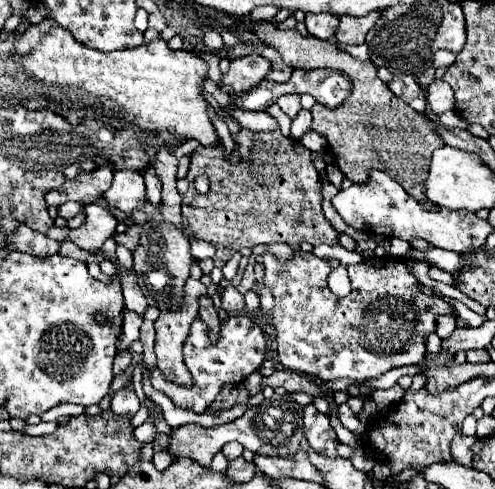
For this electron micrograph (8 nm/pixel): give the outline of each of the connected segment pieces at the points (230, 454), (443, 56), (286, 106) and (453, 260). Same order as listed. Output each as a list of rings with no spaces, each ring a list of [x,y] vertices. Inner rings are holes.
[[[237,441],[227,443],[221,450],[229,461],[242,456],[243,451],[243,446]]]
[[[438,50],[433,55],[432,65],[437,69],[441,67],[449,67],[454,63],[456,54],[447,50]]]
[[[285,94],[277,100],[279,108],[289,116],[289,118],[295,118],[297,112],[301,110],[301,104],[299,104],[299,94]]]
[[[429,246],[425,250],[425,260],[445,272],[455,272],[459,270],[459,260],[461,256],[457,252],[449,252],[449,250],[443,250],[443,248],[435,248],[435,246]]]

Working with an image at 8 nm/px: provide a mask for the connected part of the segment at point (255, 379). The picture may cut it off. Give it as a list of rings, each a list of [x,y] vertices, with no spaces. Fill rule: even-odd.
[[[254,372],[244,381],[244,386],[248,389],[250,396],[256,394],[258,389],[263,390],[262,380],[263,376],[258,372]]]

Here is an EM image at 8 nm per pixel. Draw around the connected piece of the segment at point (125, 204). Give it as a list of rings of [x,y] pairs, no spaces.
[[[117,170],[113,174],[113,184],[107,192],[103,192],[103,198],[123,210],[123,212],[133,212],[135,208],[145,206],[145,184],[143,176],[137,170]]]

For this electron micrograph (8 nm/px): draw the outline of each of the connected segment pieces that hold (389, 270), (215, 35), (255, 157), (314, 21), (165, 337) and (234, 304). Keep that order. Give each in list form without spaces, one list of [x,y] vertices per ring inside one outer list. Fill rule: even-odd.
[[[295,250],[291,260],[287,262],[279,262],[273,254],[263,254],[263,266],[265,266],[265,278],[263,284],[271,290],[275,306],[273,306],[273,328],[275,328],[275,340],[277,340],[277,356],[279,362],[283,364],[285,370],[297,370],[297,372],[305,372],[305,374],[313,374],[315,378],[321,380],[335,380],[335,378],[349,378],[355,382],[365,382],[371,378],[379,378],[381,374],[389,372],[391,368],[399,368],[399,366],[409,366],[409,364],[417,364],[425,358],[425,336],[435,332],[435,320],[439,314],[453,314],[453,308],[449,306],[447,300],[443,300],[441,296],[425,296],[417,290],[417,278],[407,270],[405,260],[403,258],[367,258],[361,264],[355,266],[347,266],[349,270],[349,280],[351,280],[351,292],[345,298],[337,298],[329,286],[327,286],[327,276],[333,268],[339,266],[339,260],[325,260],[325,258],[317,258],[315,254],[307,254],[303,250]]]
[[[209,30],[209,32],[205,34],[203,42],[205,42],[205,46],[207,46],[209,50],[213,50],[213,52],[221,52],[221,50],[225,50],[225,44],[223,44],[221,34],[219,34],[217,30]]]
[[[241,128],[233,140],[237,144],[235,150],[239,152],[237,164],[231,164],[225,158],[227,150],[217,142],[215,148],[197,146],[191,152],[187,172],[189,190],[183,196],[181,212],[189,220],[195,236],[217,248],[213,260],[217,260],[219,266],[225,266],[235,252],[257,244],[337,244],[337,232],[321,210],[321,180],[307,148],[295,138],[285,138],[281,130],[253,132]],[[199,172],[205,172],[211,178],[211,190],[205,196],[193,186]]]
[[[321,12],[321,14],[307,14],[305,16],[305,26],[307,26],[307,32],[311,36],[317,36],[321,40],[331,40],[335,30],[337,30],[337,24],[339,24],[339,18],[333,16],[333,14],[327,14],[327,12]]]
[[[189,278],[187,280],[187,286],[185,286],[185,308],[181,308],[179,312],[161,312],[159,317],[154,322],[155,326],[155,345],[154,351],[157,357],[157,366],[161,370],[161,374],[165,374],[165,378],[173,384],[181,384],[181,386],[187,386],[193,384],[193,378],[189,376],[185,364],[183,364],[183,342],[187,340],[189,336],[189,328],[191,328],[191,322],[199,316],[199,296],[205,294],[207,288],[201,284],[201,280],[193,280]]]
[[[227,286],[221,294],[221,302],[223,302],[223,310],[229,314],[237,314],[237,312],[245,312],[245,300],[243,296],[237,292],[235,286]]]

